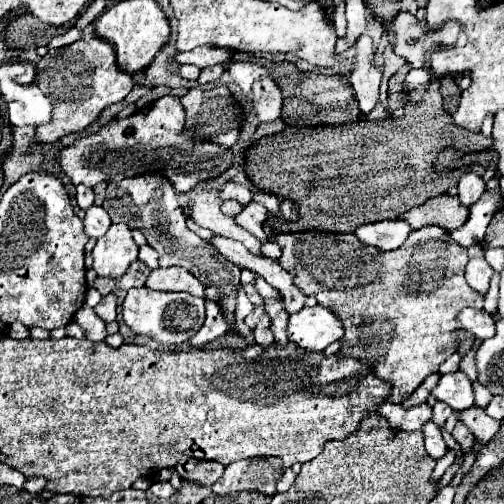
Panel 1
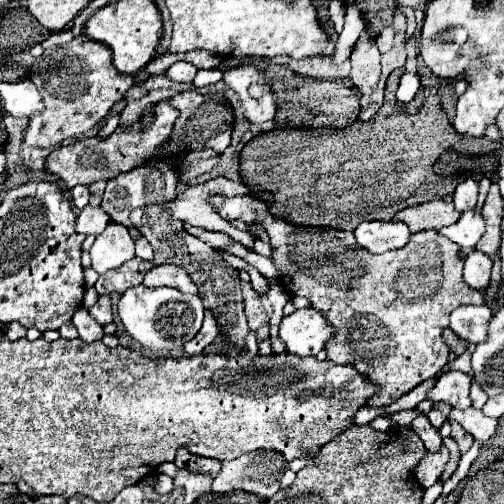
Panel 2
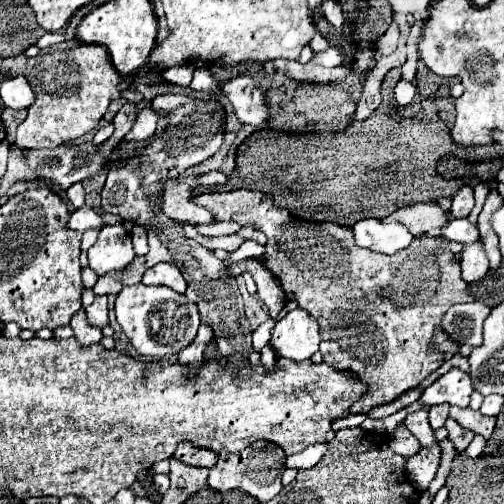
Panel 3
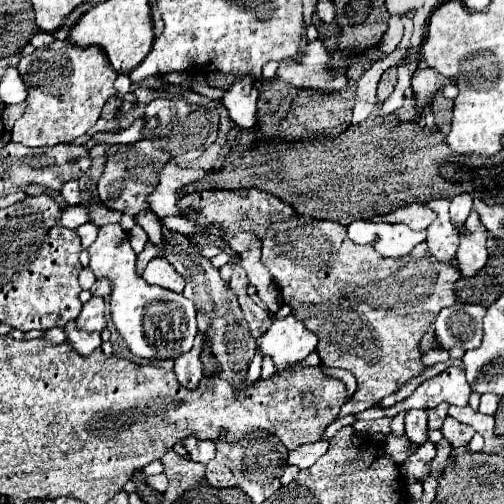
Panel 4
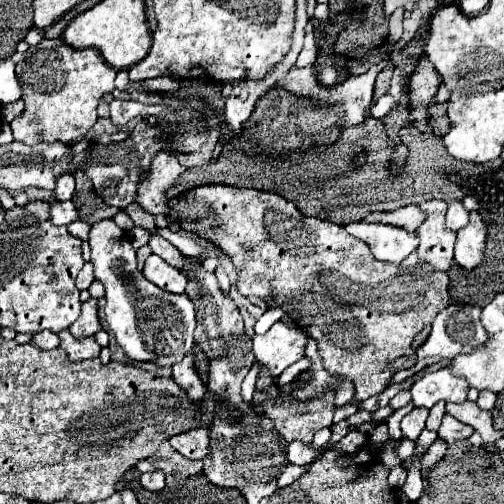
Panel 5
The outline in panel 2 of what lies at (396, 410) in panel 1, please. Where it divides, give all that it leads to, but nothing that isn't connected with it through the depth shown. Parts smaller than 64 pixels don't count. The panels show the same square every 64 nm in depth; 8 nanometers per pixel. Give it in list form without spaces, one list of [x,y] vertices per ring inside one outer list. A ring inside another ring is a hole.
[[[360,408],[358,412],[356,412],[356,418],[354,418],[354,422],[356,422],[356,426],[362,426],[362,424],[366,424],[366,422],[370,422],[370,420],[374,420],[376,416],[382,416],[384,412],[382,412],[384,408]],[[410,410],[410,412],[398,412],[398,414],[384,414],[384,416],[390,416],[398,426],[406,426],[410,428],[410,422],[412,418],[416,418],[420,412],[418,410]]]

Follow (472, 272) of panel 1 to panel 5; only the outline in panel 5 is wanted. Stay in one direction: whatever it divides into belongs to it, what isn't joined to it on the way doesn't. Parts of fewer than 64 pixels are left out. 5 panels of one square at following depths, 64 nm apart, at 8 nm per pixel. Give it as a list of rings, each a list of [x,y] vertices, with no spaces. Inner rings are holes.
[[[470,212],[470,222],[466,228],[458,232],[454,260],[466,268],[476,268],[484,258],[484,238],[486,238],[486,224],[478,212]]]

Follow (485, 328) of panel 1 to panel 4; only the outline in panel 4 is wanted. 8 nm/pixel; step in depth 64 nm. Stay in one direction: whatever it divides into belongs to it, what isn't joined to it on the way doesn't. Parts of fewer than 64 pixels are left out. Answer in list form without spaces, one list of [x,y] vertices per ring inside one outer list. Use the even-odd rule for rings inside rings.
[[[452,304],[442,308],[436,322],[436,348],[450,352],[452,348],[474,350],[482,342],[484,308],[478,304]]]

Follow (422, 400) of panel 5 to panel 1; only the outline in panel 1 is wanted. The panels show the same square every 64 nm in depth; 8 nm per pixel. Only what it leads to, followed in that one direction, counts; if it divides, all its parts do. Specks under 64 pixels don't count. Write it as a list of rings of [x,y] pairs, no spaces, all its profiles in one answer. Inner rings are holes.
[[[450,372],[450,374],[442,374],[436,388],[432,390],[432,394],[446,402],[448,406],[452,406],[454,410],[466,410],[474,404],[472,398],[472,382],[464,372]]]

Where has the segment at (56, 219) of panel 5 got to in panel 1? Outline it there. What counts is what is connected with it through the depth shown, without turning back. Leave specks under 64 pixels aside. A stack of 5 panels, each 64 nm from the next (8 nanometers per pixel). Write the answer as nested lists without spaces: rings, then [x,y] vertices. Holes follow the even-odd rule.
[[[90,206],[86,210],[86,216],[84,216],[84,234],[90,236],[90,238],[100,238],[104,236],[104,232],[110,228],[112,220],[108,216],[108,212],[100,206]]]

